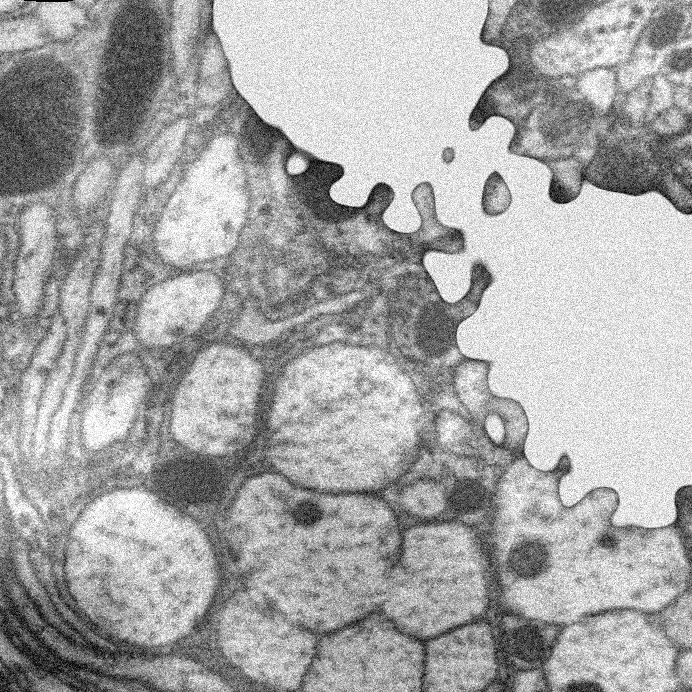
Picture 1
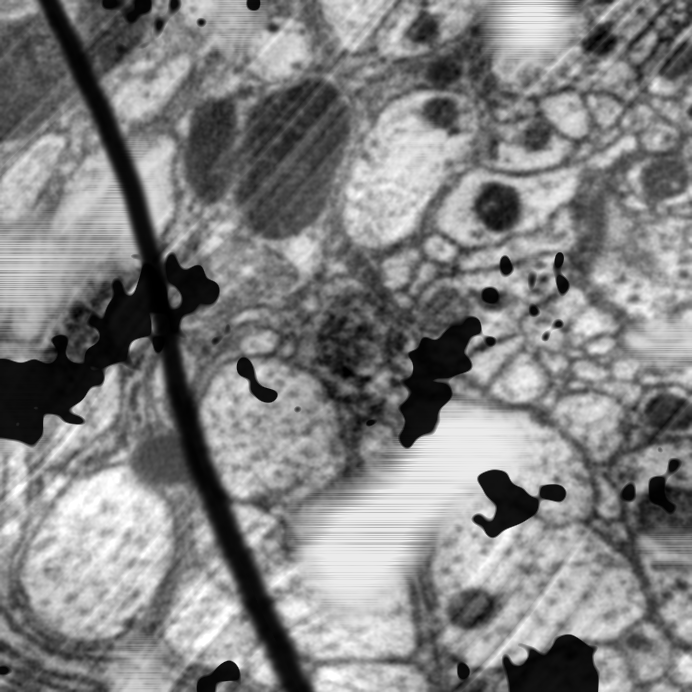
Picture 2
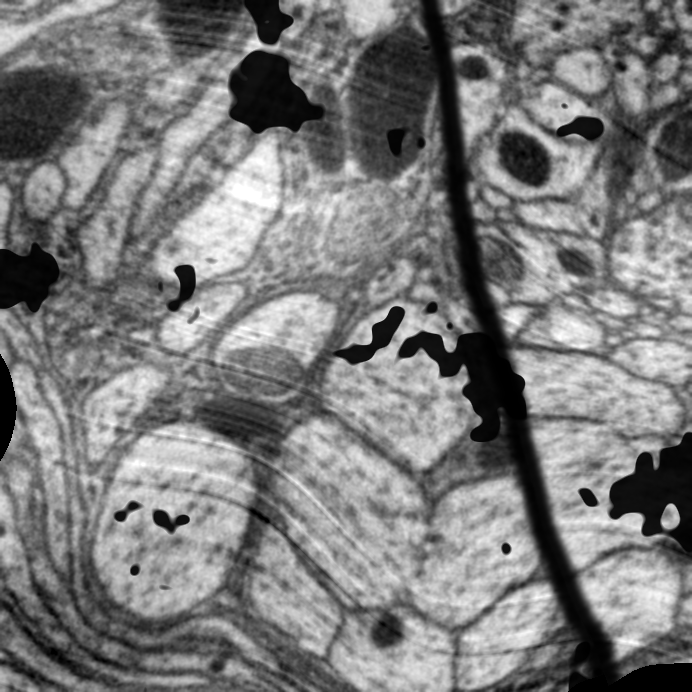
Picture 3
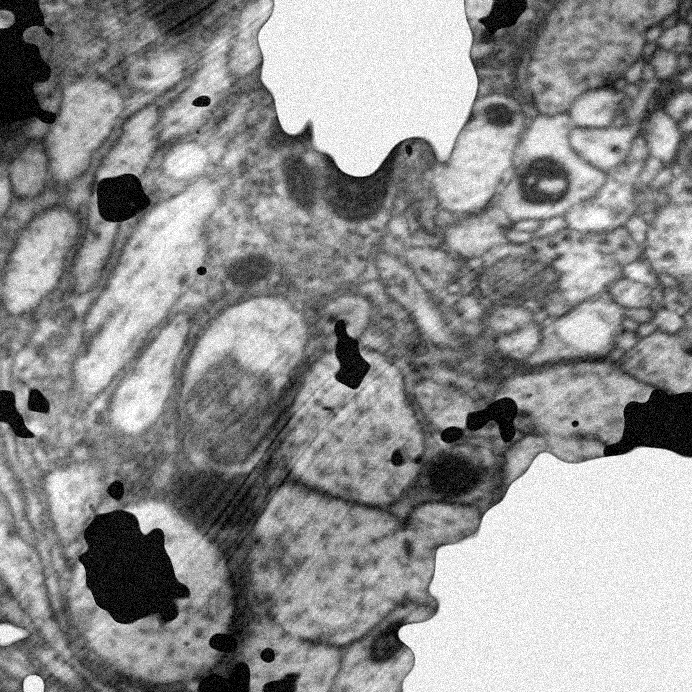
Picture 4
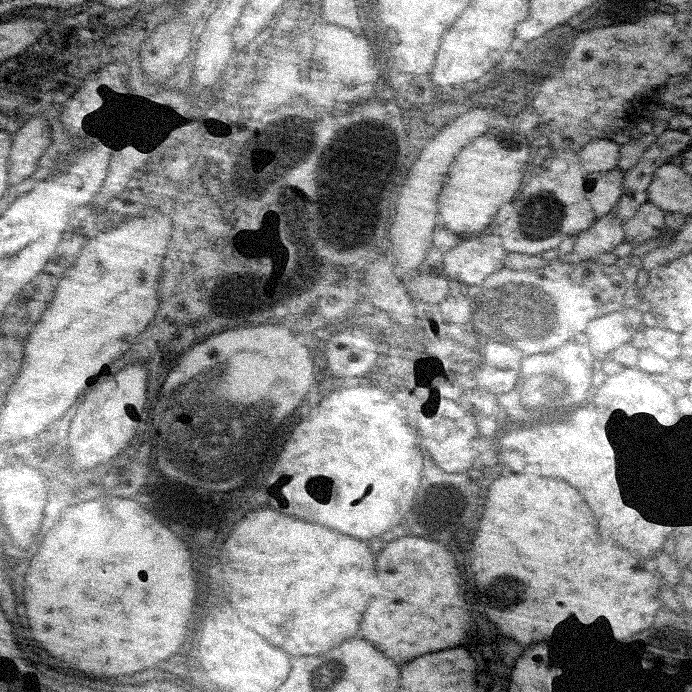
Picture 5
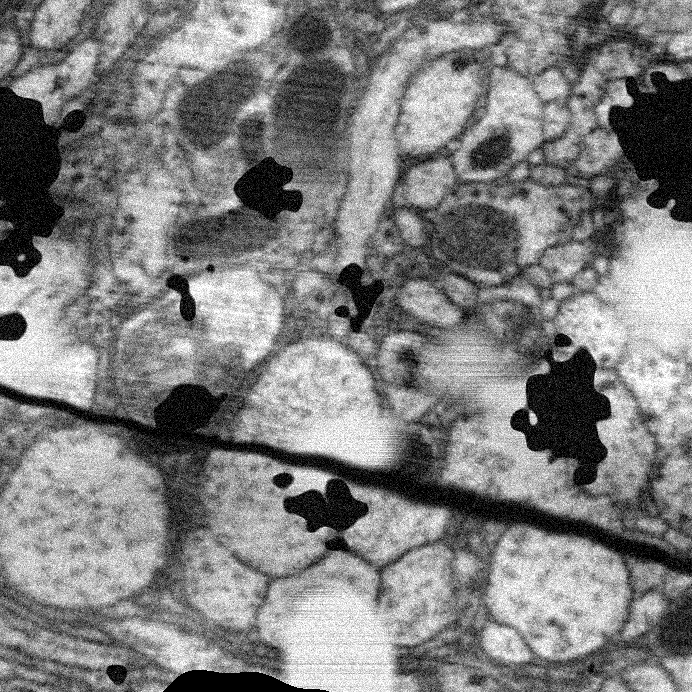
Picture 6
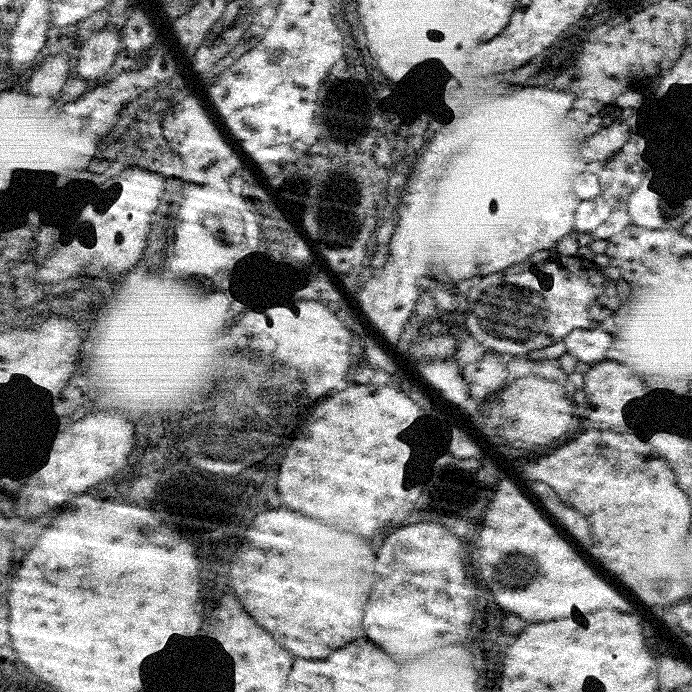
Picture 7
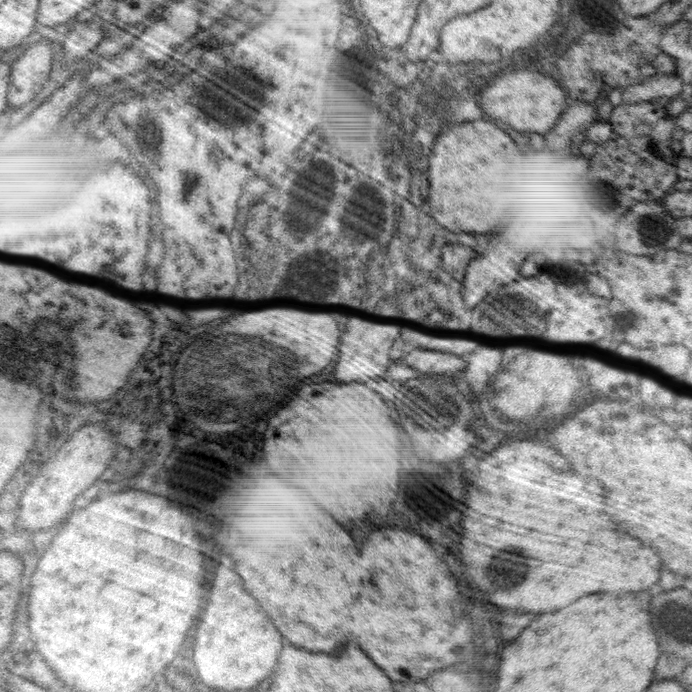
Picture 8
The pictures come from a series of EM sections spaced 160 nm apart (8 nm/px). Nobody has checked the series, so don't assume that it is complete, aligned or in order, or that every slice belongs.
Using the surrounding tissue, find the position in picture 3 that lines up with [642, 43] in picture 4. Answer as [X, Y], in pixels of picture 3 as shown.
[630, 11]

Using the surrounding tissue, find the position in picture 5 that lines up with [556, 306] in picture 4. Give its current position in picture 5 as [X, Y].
[545, 343]

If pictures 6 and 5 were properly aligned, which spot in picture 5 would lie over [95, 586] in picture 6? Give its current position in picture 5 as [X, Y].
[114, 663]

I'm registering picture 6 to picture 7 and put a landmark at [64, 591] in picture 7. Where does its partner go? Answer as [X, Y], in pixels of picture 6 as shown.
[37, 522]

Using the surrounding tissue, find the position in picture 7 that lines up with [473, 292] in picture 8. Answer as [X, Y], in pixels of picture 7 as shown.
[474, 280]

